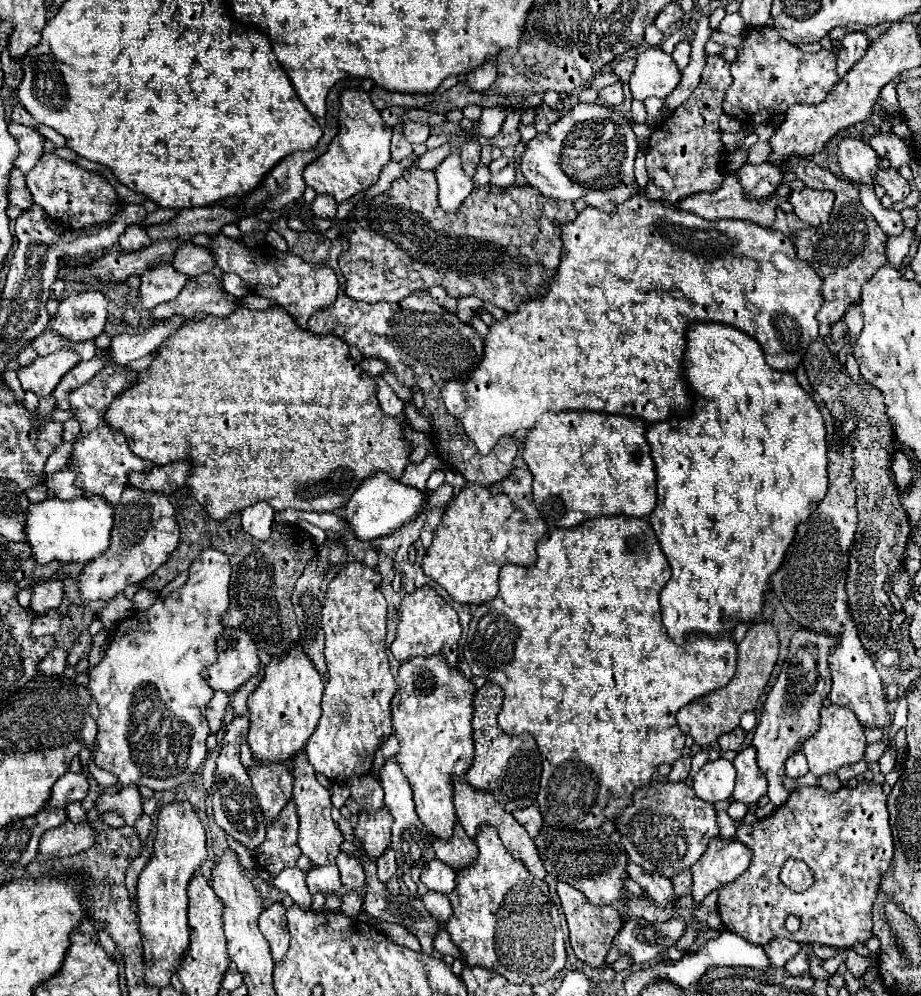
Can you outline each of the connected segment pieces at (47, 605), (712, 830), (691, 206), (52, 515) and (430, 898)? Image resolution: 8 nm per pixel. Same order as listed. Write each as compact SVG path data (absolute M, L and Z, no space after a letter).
M48 579L44 583L36 583L32 587L32 597L30 597L30 607L36 615L44 615L50 609L56 609L62 601L62 581L58 579Z
M654 781L638 789L632 805L616 817L616 829L632 863L640 863L646 871L656 871L668 879L692 867L706 851L708 841L718 835L714 805L702 803L686 783L670 781Z
M726 173L726 179L722 183L722 187L714 193L698 193L686 197L678 209L682 211L690 211L702 219L708 221L718 221L718 219L744 219L744 221L752 221L760 227L772 227L776 221L776 207L780 205L780 197L778 195L770 195L764 199L750 199L746 197L742 185L738 183L738 179L734 177L734 173Z
M96 495L86 499L72 499L72 501L50 497L40 503L28 505L26 521L24 521L26 541L30 543L30 549L38 565L48 565L50 561L84 565L108 549L112 515L114 509L102 497Z
M428 891L428 893L422 897L422 901L424 901L426 909L430 911L430 915L432 915L434 919L438 919L440 923L446 923L446 921L450 919L452 907L450 907L450 901L448 901L448 897L446 897L444 893L430 893L430 891Z

